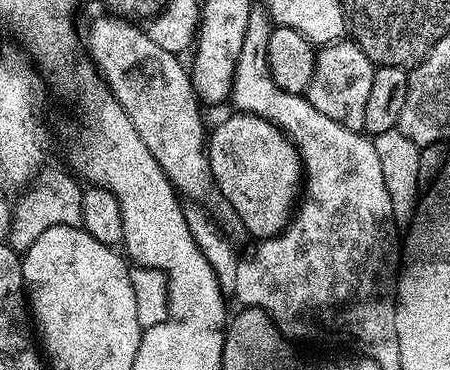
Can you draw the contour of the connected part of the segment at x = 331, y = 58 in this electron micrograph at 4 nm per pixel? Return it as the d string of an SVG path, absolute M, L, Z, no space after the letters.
M338 41L322 46L317 51L315 73L311 77L311 85L307 98L319 113L331 117L331 121L339 121L352 131L365 131L367 117L367 96L371 94L371 83L375 64L369 60L367 53L353 41Z

